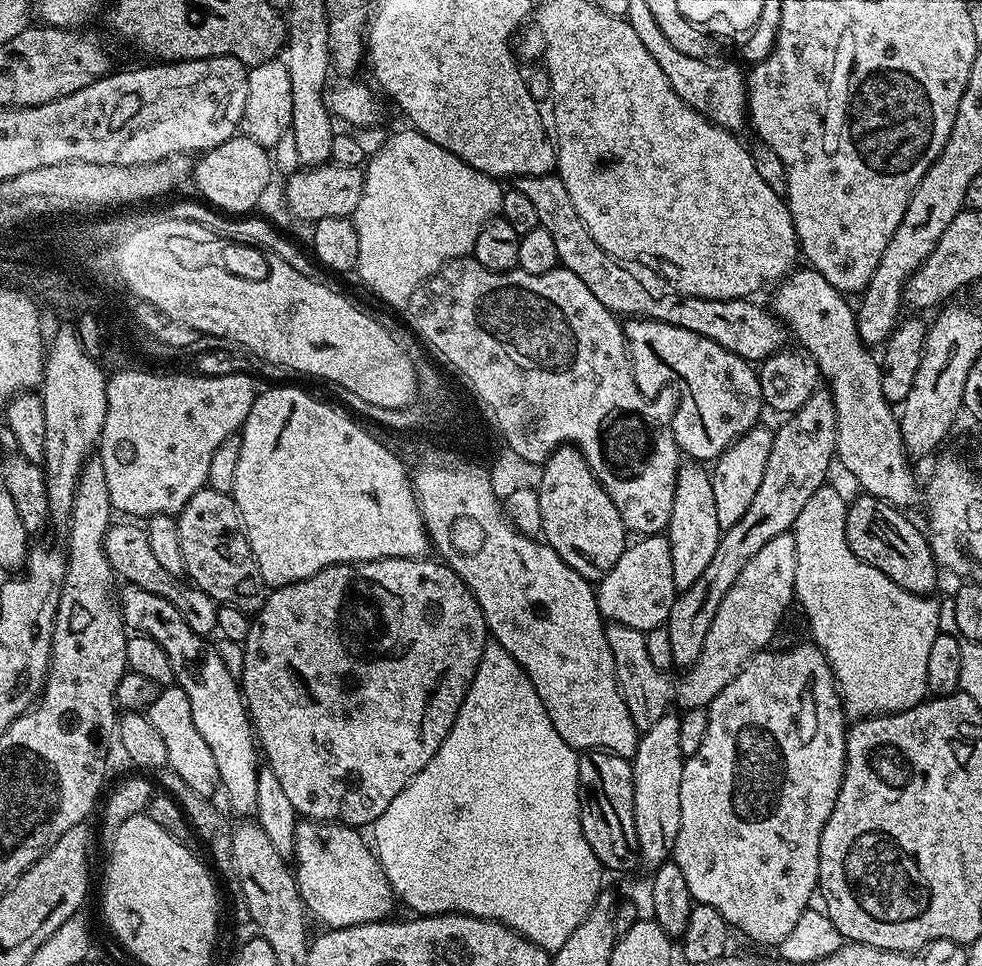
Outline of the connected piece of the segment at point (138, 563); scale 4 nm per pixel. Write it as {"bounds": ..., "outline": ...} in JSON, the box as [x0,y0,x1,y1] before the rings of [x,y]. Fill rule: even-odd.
{"bounds":[104,522,217,638],"outline":[[[124,522],[128,524],[113,523],[104,539],[106,558],[110,562],[112,571],[121,581],[138,586],[142,590],[150,590],[150,594],[158,594],[166,598],[186,618],[190,630],[194,634],[205,638],[211,637],[211,632],[217,631],[216,627],[216,601],[211,600],[200,588],[188,582],[181,582],[174,574],[169,574],[165,568],[154,559],[154,550],[150,550],[148,533],[139,523]],[[184,583],[184,584],[180,584]]]}

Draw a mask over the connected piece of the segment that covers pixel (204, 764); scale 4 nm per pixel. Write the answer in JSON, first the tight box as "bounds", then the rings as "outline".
{"bounds":[146,686,221,798],"outline":[[[175,686],[165,687],[158,698],[147,705],[146,715],[150,722],[154,722],[158,735],[166,746],[170,771],[178,774],[178,778],[182,778],[182,782],[186,782],[190,790],[209,798],[215,797],[215,792],[221,787],[218,766],[214,763],[214,753],[210,751],[210,746],[206,746],[206,738],[202,738],[198,726],[194,726],[194,713],[190,710],[190,698],[186,690]]]}

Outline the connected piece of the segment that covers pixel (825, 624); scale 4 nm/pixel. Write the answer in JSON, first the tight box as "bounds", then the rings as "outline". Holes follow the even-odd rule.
{"bounds":[791,484,940,718],"outline":[[[825,484],[820,487],[810,496],[809,501],[802,506],[802,511],[798,514],[798,518],[795,519],[795,526],[792,528],[791,533],[795,538],[795,599],[798,604],[801,604],[808,624],[810,626],[810,632],[812,634],[811,639],[818,648],[823,651],[824,656],[827,658],[832,672],[836,676],[837,685],[841,689],[841,699],[845,707],[845,711],[854,718],[866,717],[866,710],[872,710],[872,708],[880,708],[880,706],[903,706],[903,708],[912,708],[914,705],[919,704],[920,701],[925,699],[927,695],[927,666],[928,666],[928,654],[930,654],[930,648],[933,646],[934,638],[940,634],[940,606],[934,600],[932,596],[920,596],[913,592],[902,590],[896,582],[891,582],[890,578],[887,578],[886,574],[882,574],[874,566],[870,566],[869,563],[862,562],[860,558],[852,550],[850,550],[849,543],[846,542],[845,536],[845,520],[847,512],[847,499],[844,500],[841,492],[832,487],[831,484]],[[860,658],[906,658],[906,668],[900,668],[902,674],[898,674],[898,678],[894,680],[892,676],[890,678],[884,678],[882,682],[900,682],[900,702],[898,700],[888,700],[888,698],[876,698],[878,694],[886,694],[886,690],[882,692],[882,686],[888,686],[888,684],[880,684],[880,688],[876,686],[876,678],[872,678],[872,674],[866,672],[866,664],[860,664]]]}

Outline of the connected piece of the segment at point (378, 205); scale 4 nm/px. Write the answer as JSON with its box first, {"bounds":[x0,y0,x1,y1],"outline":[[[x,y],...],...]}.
{"bounds":[350,130,505,306],"outline":[[[415,130],[407,131],[394,133],[373,156],[371,153],[367,157],[366,167],[363,169],[362,198],[358,201],[358,206],[350,217],[352,224],[358,230],[358,262],[356,263],[355,271],[360,272],[361,282],[378,299],[385,300],[388,304],[400,304],[400,306],[407,305],[409,298],[414,294],[414,290],[418,290],[418,286],[422,286],[442,265],[449,264],[452,260],[457,260],[459,256],[466,256],[471,253],[474,242],[478,242],[478,234],[482,228],[495,216],[500,215],[502,198],[505,194],[505,189],[500,188],[501,181],[499,179],[474,170],[474,166],[470,166],[466,162],[462,162],[462,158],[450,154],[450,150],[438,146],[438,142],[430,142],[430,138],[426,138],[422,133]]]}

